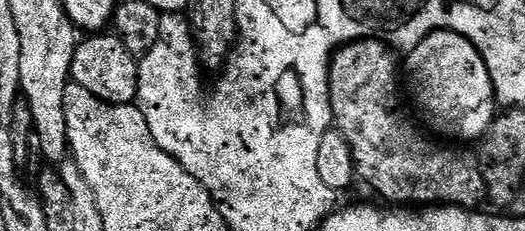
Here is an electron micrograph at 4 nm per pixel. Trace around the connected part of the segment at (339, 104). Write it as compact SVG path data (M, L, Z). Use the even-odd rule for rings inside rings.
M364 38L362 42L351 42L347 46L340 46L338 50L332 53L332 56L331 56L331 67L329 68L329 100L331 101L331 120L332 120L334 129L338 130L341 136L345 136L345 144L349 144L349 152L353 156L353 164L355 165L355 172L356 172L358 181L360 183L363 181L365 185L372 186L372 188L375 189L376 192L379 193L380 196L383 197L385 201L387 201L387 204L394 204L396 207L399 207L399 208L430 208L432 206L461 206L464 208L478 207L480 205L478 202L481 200L484 201L484 199L487 198L487 189L485 188L485 180L481 176L481 168L479 167L478 157L476 157L476 155L472 153L472 151L470 154L470 152L467 151L470 149L467 149L467 148L455 148L459 150L450 150L450 148L447 146L438 146L437 143L430 142L430 140L426 138L426 136L428 137L428 135L424 133L422 129L420 129L421 131L419 131L418 128L415 127L414 124L411 123L409 119L407 119L406 112L402 110L403 102L401 99L399 99L399 78L401 82L401 66L400 66L400 63L399 63L399 66L397 63L395 63L394 56L396 57L396 55L393 53L392 47L386 46L384 42L378 42L378 40L375 38Z

